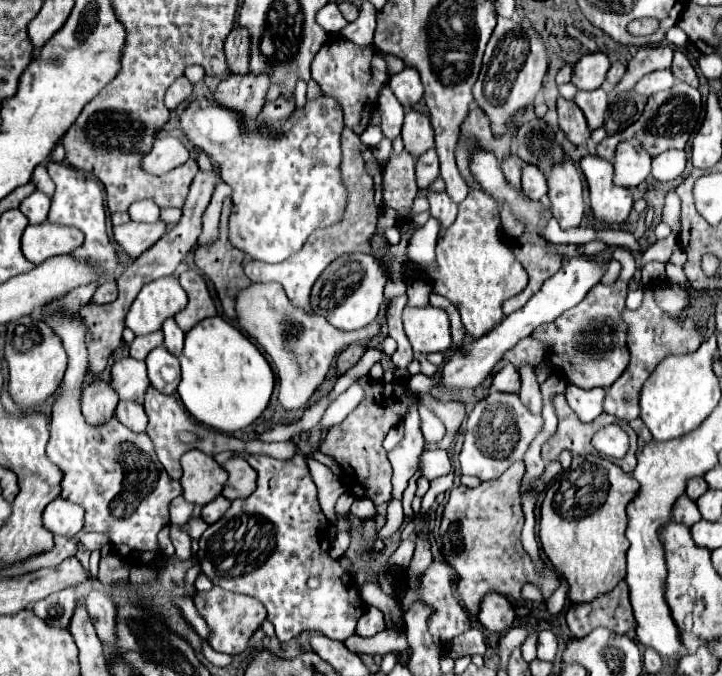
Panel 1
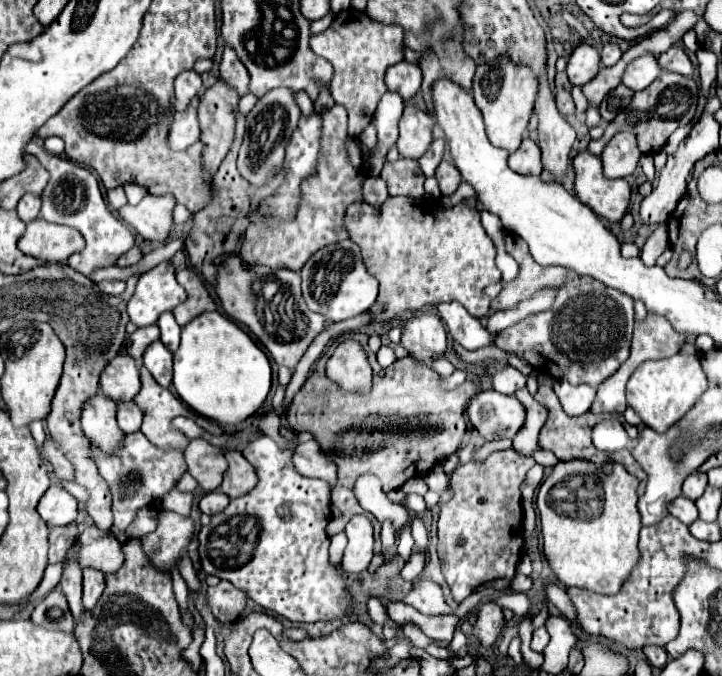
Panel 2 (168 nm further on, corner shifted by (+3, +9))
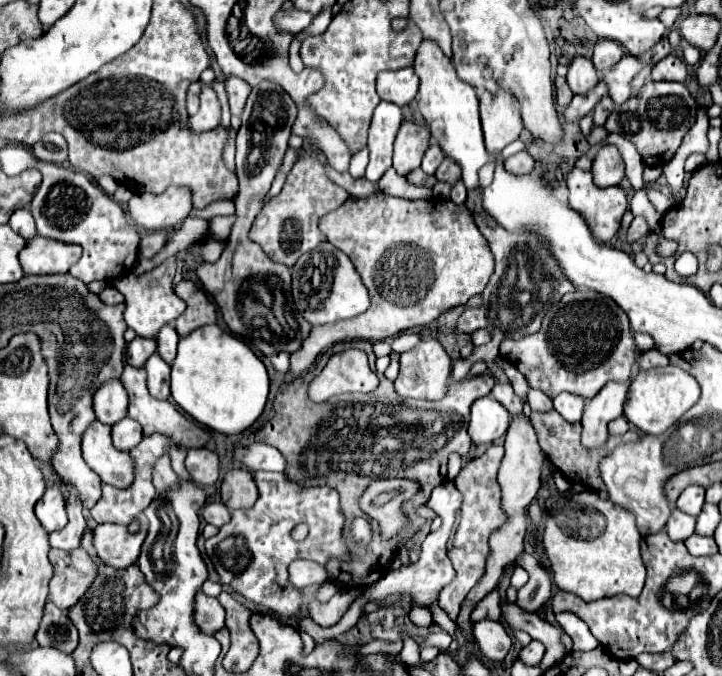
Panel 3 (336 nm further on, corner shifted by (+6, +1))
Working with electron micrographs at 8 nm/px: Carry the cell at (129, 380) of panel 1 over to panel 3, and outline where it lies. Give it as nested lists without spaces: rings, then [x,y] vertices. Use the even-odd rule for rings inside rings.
[[[111,379],[95,393],[93,409],[99,421],[115,425],[119,419],[127,415],[127,405],[129,405],[129,395],[121,379]]]

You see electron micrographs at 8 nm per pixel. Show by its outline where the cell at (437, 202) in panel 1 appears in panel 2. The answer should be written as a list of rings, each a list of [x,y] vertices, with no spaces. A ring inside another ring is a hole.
[[[448,157],[438,165],[436,179],[438,179],[438,183],[440,183],[442,195],[452,195],[452,193],[458,189],[460,181],[462,181],[460,171],[456,169],[456,165],[454,165],[452,161],[448,161]]]

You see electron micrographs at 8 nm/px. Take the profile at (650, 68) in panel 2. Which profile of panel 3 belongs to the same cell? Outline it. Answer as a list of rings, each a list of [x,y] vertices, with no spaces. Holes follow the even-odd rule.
[[[625,55],[617,65],[607,69],[607,73],[601,73],[601,79],[607,81],[609,85],[609,95],[615,103],[625,103],[631,99],[631,81],[633,77],[641,71],[641,61],[633,55]]]

